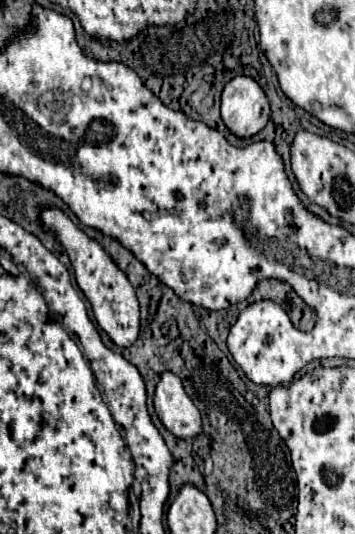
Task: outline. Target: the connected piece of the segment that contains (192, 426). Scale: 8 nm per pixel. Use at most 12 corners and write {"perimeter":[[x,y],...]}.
{"perimeter":[[162,373],[154,407],[178,439],[196,439],[202,417],[174,373]]}

